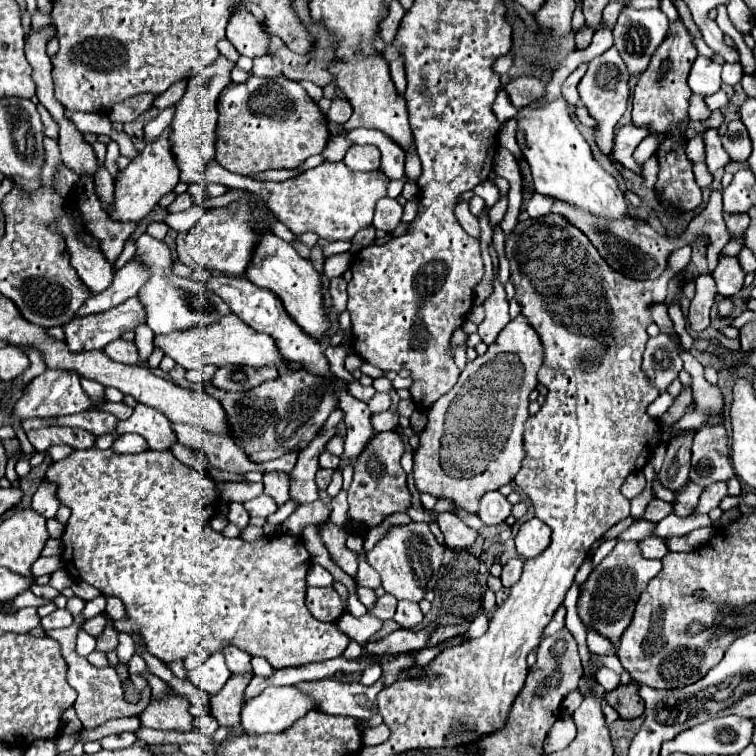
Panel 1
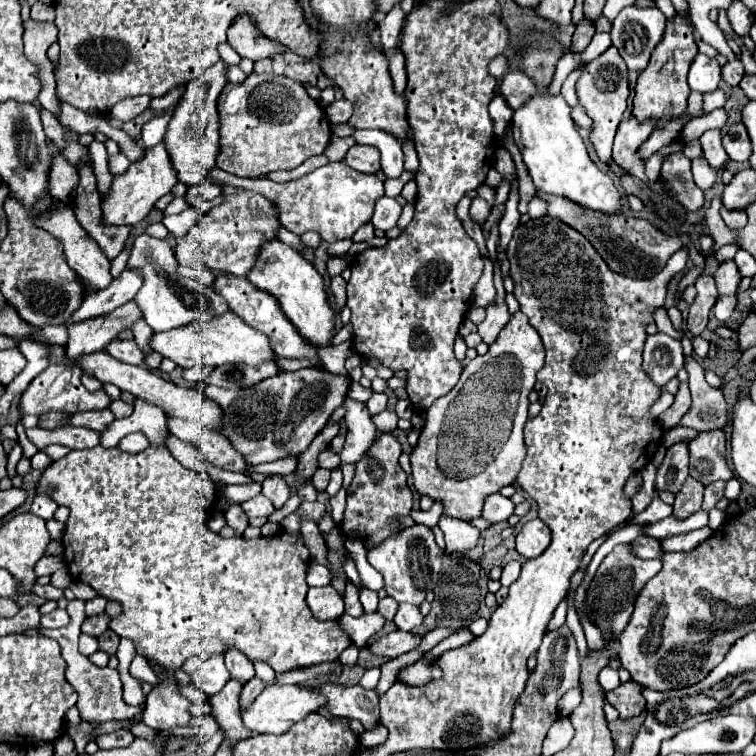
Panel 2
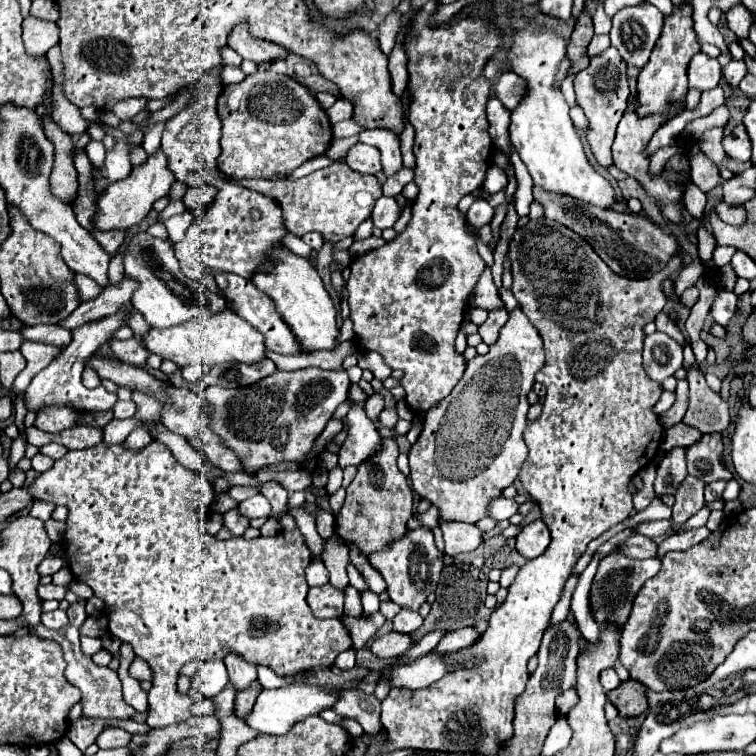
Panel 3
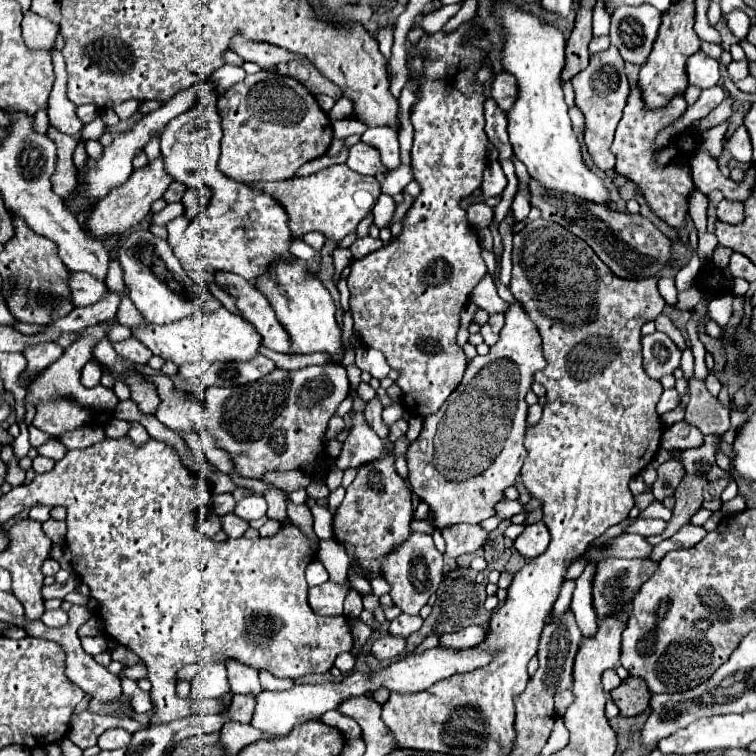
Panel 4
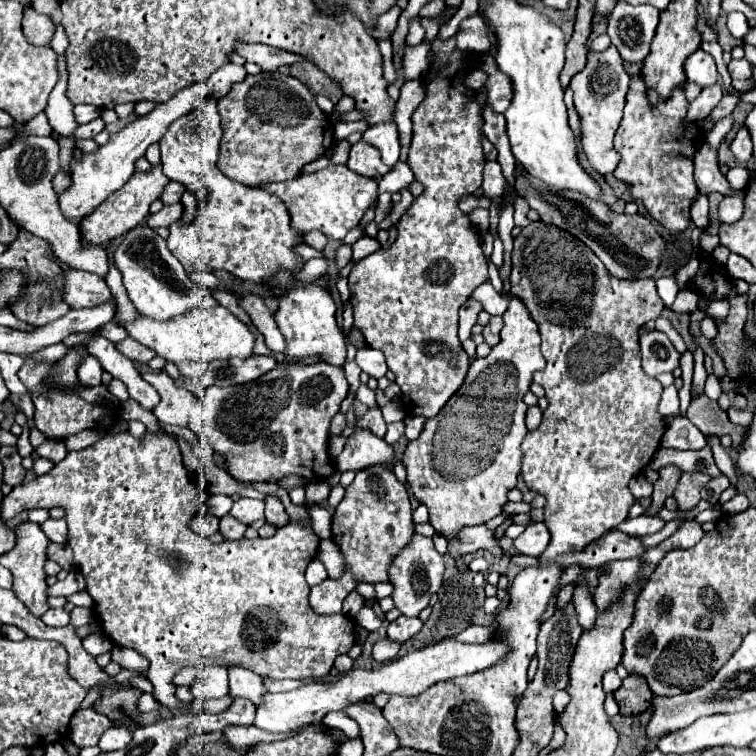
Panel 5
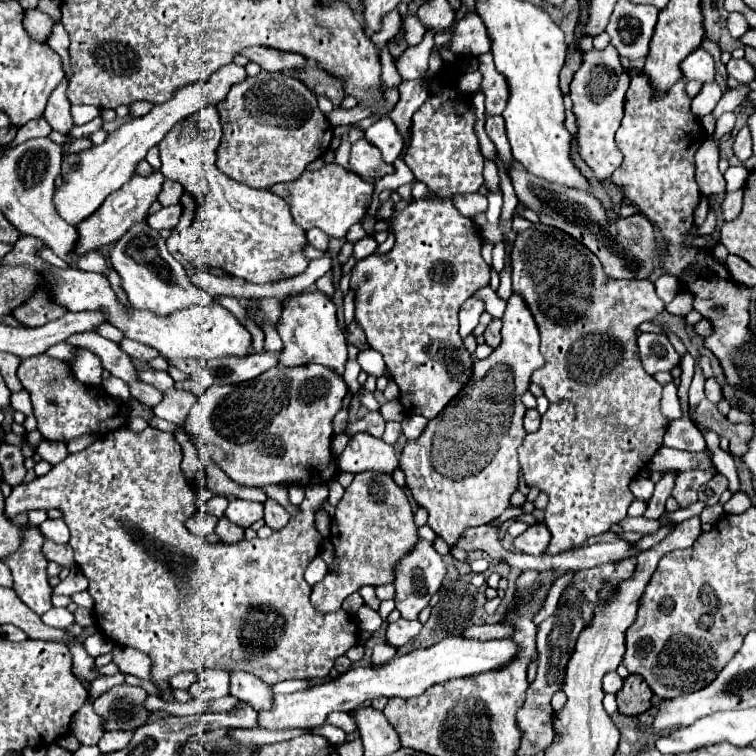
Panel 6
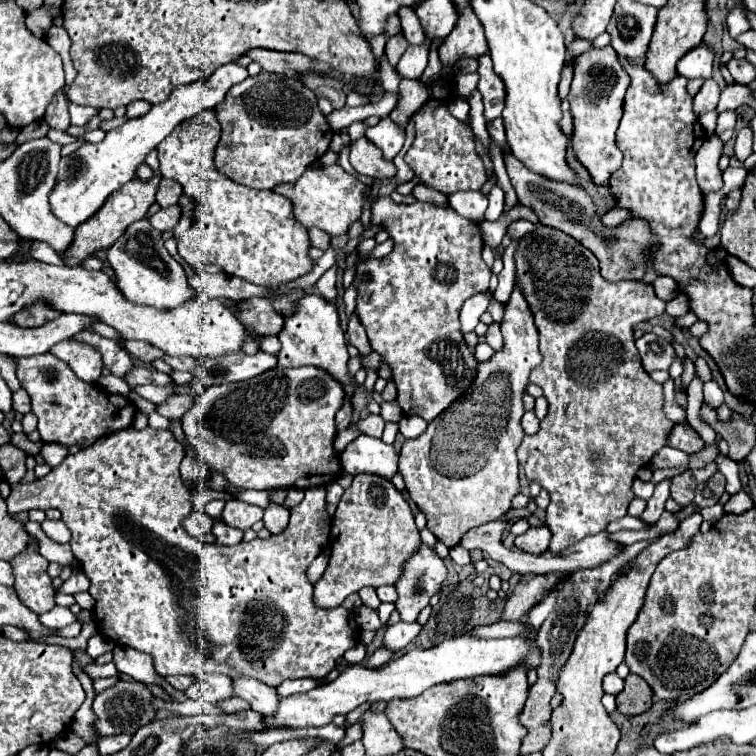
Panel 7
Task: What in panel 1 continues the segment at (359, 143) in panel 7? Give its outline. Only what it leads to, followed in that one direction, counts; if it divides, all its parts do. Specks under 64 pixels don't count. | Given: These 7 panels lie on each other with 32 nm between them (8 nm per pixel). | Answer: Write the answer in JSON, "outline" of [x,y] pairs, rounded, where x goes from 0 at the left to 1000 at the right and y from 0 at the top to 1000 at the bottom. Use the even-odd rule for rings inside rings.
{"outline":[[[463,193],[455,217],[463,225],[500,225],[503,222],[503,198],[497,193]]]}

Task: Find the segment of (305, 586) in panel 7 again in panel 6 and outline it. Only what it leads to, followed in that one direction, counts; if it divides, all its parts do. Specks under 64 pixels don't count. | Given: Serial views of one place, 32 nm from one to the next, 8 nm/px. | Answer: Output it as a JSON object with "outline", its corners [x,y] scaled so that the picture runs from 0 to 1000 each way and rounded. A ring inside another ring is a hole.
{"outline":[[[159,566],[132,577],[114,595],[90,601],[61,630],[40,640],[19,643],[8,659],[5,680],[19,685],[40,672],[79,672],[85,677],[85,690],[93,698],[90,720],[98,728],[101,746],[119,770],[116,786],[124,791],[127,825],[146,847],[159,852],[148,860],[148,876],[159,889],[198,899],[201,873],[201,902],[217,929],[245,930],[253,925],[247,913],[228,915],[225,907],[225,897],[241,886],[257,886],[262,892],[272,884],[294,884],[299,889],[325,886],[354,905],[381,897],[407,899],[434,894],[442,873],[458,865],[474,844],[468,815],[455,807],[426,812],[413,804],[413,778],[402,767],[402,754],[421,735],[423,717],[429,714],[415,698],[415,675],[426,672],[434,659],[434,640],[410,640],[397,667],[399,677],[384,685],[381,696],[357,712],[278,720],[246,698],[246,688],[251,688],[262,672],[259,646],[249,640],[238,611],[241,595],[230,574],[206,566],[177,574],[172,566]]]}

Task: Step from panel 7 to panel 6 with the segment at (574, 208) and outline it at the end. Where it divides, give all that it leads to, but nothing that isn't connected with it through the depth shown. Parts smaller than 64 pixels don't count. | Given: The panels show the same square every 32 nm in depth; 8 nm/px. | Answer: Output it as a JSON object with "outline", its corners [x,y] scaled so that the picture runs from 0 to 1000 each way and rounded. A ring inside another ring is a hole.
{"outline":[[[683,212],[677,214],[675,235],[677,235],[677,246],[688,267],[704,275],[714,286],[717,296],[751,307],[754,312],[767,317],[772,325],[778,325],[778,331],[783,331],[794,341],[802,365],[857,368],[865,360],[865,354],[873,349],[873,328],[865,317],[862,296],[849,283],[839,283],[831,288],[815,288],[812,294],[807,294],[804,278],[794,270],[794,265],[788,265],[778,254],[725,243],[722,238],[714,238],[704,233],[701,228],[696,228],[696,222]]]}

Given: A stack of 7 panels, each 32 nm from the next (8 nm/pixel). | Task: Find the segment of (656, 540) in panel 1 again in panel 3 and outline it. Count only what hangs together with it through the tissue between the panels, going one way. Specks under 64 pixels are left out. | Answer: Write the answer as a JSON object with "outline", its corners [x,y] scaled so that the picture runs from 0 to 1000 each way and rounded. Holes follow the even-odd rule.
{"outline":[[[836,709],[833,714],[823,717],[820,720],[823,730],[828,735],[836,735],[836,738],[868,738],[868,728],[870,728],[870,720],[854,709]]]}

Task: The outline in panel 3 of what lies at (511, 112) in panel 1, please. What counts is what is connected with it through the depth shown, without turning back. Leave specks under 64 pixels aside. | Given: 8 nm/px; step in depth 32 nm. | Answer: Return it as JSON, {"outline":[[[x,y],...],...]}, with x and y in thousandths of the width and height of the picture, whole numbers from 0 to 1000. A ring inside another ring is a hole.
{"outline":[[[651,127],[643,138],[643,151],[646,151],[646,161],[648,161],[648,180],[656,190],[659,198],[664,198],[667,204],[675,204],[675,188],[672,188],[672,143],[667,143],[667,138],[661,138],[661,132],[656,132],[656,127]]]}

